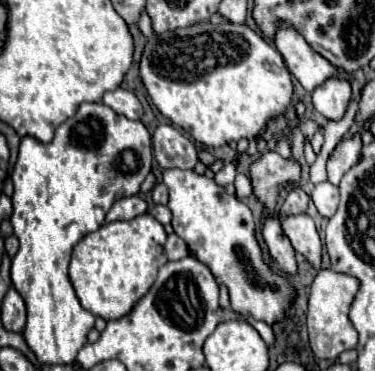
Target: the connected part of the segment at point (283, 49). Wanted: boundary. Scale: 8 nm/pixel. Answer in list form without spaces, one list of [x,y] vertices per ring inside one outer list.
[[[283,25],[275,35],[275,45],[285,59],[291,75],[303,85],[305,91],[317,89],[327,79],[345,79],[353,83],[353,75],[341,67],[335,67],[325,57],[315,53],[299,33]]]

